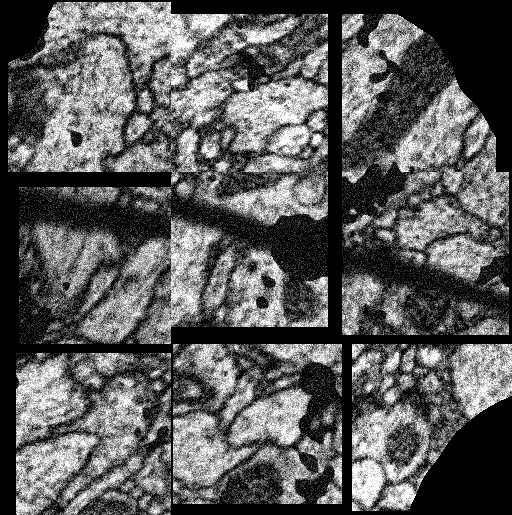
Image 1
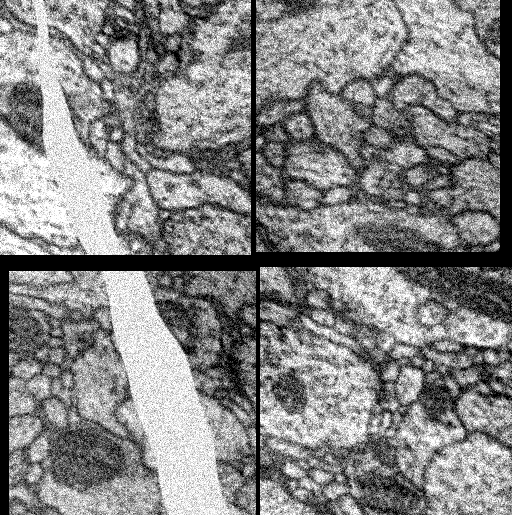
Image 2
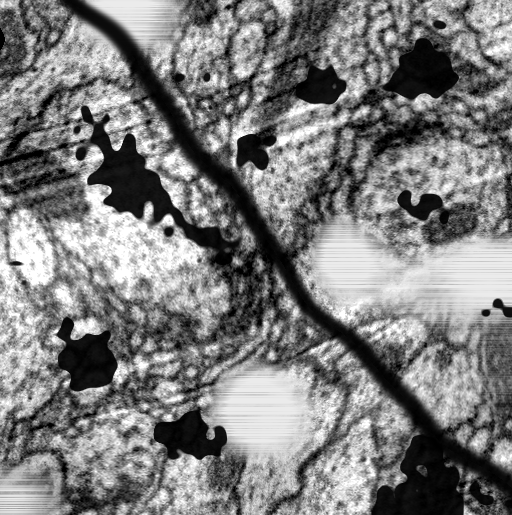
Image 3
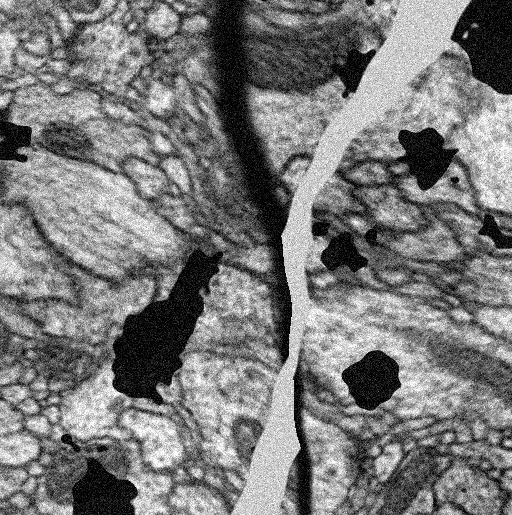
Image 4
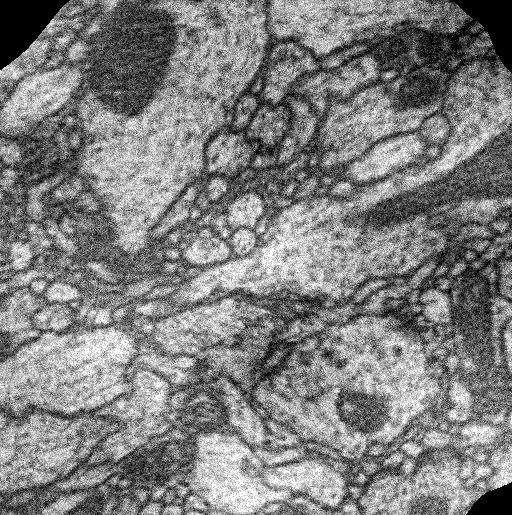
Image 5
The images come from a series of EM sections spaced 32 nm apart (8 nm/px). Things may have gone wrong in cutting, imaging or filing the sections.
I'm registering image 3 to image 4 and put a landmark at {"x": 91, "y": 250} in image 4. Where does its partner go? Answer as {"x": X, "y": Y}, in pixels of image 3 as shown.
{"x": 322, "y": 413}

